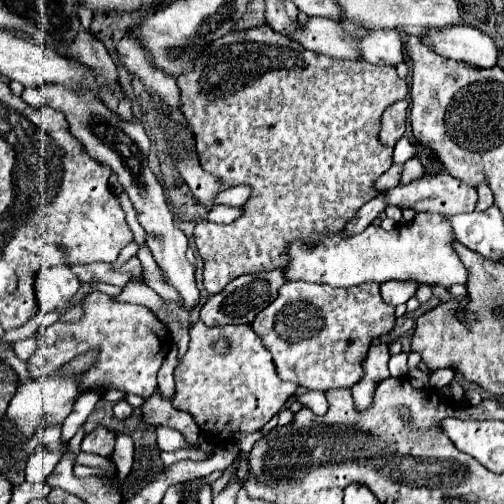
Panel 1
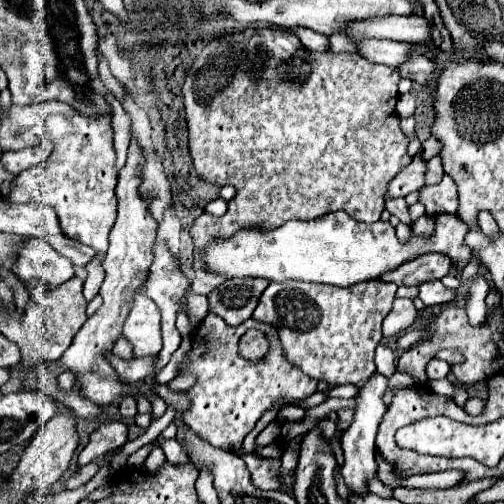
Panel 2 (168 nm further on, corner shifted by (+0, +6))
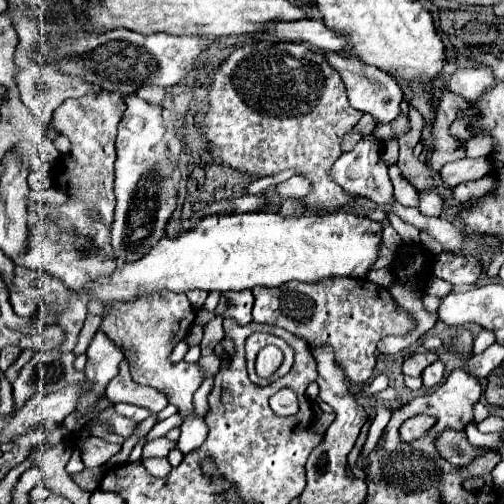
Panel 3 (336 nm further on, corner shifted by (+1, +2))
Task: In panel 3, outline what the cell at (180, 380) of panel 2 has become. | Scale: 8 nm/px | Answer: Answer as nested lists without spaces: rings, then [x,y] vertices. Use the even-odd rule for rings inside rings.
[[[216,354],[200,357],[197,364],[204,372],[205,379],[216,374],[220,368],[221,358]]]

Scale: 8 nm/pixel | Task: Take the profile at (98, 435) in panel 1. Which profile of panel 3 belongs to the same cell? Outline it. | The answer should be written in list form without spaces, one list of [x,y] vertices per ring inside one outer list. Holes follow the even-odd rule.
[[[87,438],[87,442],[81,448],[81,460],[85,468],[97,468],[103,466],[119,450],[121,450],[119,444],[111,444],[103,438]]]

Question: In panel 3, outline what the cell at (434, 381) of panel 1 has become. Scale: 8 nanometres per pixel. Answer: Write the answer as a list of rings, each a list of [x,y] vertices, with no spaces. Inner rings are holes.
[[[439,360],[433,362],[431,366],[427,366],[427,368],[423,370],[423,374],[421,374],[423,386],[427,386],[427,388],[437,386],[437,384],[441,382],[441,378],[443,378],[443,372],[445,372],[445,366],[443,366]]]

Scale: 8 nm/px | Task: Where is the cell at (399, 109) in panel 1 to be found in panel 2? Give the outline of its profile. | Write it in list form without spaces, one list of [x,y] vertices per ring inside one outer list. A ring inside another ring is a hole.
[[[402,94],[396,102],[396,114],[400,118],[406,118],[406,116],[412,116],[414,114],[414,96],[412,94]]]

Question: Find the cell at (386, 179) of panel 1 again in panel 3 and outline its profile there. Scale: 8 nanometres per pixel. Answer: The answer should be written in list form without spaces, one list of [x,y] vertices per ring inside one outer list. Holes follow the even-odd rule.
[[[479,134],[479,138],[469,138],[467,142],[463,142],[461,146],[466,150],[466,158],[479,158],[479,156],[487,156],[491,154],[491,138]]]

